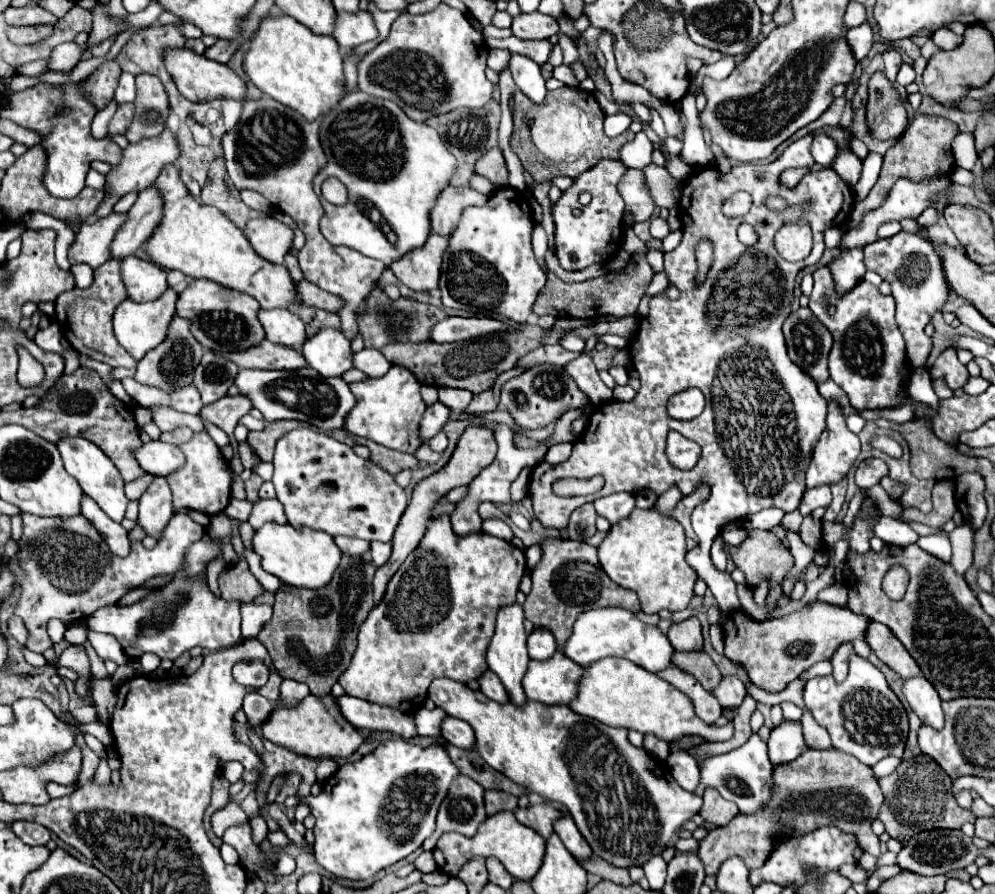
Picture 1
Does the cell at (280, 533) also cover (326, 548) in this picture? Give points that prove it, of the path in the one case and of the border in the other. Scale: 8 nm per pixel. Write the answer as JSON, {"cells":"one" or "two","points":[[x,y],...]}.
{"cells":"one","points":[[303,542]]}

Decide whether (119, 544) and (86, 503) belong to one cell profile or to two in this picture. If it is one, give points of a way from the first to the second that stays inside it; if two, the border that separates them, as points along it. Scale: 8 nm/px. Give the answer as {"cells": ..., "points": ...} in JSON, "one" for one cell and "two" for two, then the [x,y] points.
{"cells":"one","points":[[102,527]]}

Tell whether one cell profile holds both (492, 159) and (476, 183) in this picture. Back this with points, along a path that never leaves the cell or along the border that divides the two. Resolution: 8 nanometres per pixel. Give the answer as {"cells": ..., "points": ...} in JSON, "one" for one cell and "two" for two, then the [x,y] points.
{"cells":"two","points":[[474,173],[487,178],[496,189]]}

